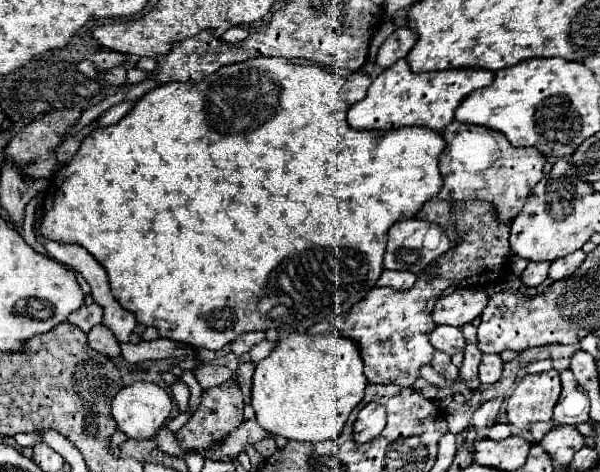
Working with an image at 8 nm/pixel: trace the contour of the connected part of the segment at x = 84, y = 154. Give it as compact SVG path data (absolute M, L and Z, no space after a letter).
M259 55L259 57L253 57L249 61L243 61L243 63L233 63L233 65L225 65L221 67L219 71L215 71L213 75L209 75L207 79L203 79L201 83L165 83L165 85L159 85L155 87L153 91L145 93L135 105L133 109L115 125L111 127L97 127L93 133L89 133L73 161L69 165L65 165L63 169L59 169L55 175L53 175L53 181L49 183L49 189L47 189L47 195L43 199L43 221L41 221L41 235L47 237L47 239L55 239L55 241L61 241L61 243L77 243L81 247L85 247L107 271L109 275L109 283L111 283L111 293L113 297L119 301L119 305L131 313L135 313L137 321L147 325L147 327L157 327L161 337L167 337L167 339L173 339L173 341L181 341L181 343L187 343L187 345L193 345L193 347L205 347L205 349L221 349L225 347L227 343L231 343L233 339L237 339L239 335L243 333L249 333L249 331L267 331L267 329L275 329L279 333L279 337L285 337L289 333L303 333L307 331L311 325L315 325L317 321L325 319L325 317L331 317L331 315L339 315L343 311L349 311L355 303L359 303L359 299L363 299L367 295L367 291L371 291L375 287L375 281L377 277L381 275L383 271L383 255L385 255L385 245L387 245L387 231L389 227L395 223L395 221L403 221L403 219L411 219L415 217L415 213L423 207L423 203L431 197L435 197L443 185L441 181L441 175L439 175L439 153L443 151L445 147L445 141L439 133L435 133L433 129L429 127L399 127L399 129L391 129L391 131L357 131L353 127L349 127L349 123L345 121L345 113L347 109L357 103L359 99L365 97L367 89L371 85L371 75L367 75L365 71L349 71L349 69L329 69L329 67L323 67L323 65L317 65L313 61L307 61L307 59L283 59L283 57L265 57L265 55Z

